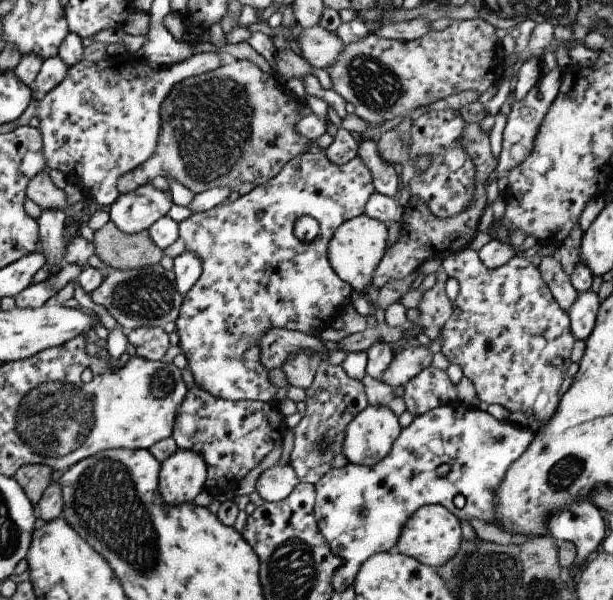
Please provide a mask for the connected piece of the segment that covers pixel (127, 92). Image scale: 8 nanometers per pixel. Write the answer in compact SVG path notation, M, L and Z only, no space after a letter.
M129 53L117 55L114 58L101 59L98 63L81 59L68 70L67 76L58 85L55 85L53 90L50 90L45 96L42 96L39 99L39 105L36 106L36 116L40 120L38 128L42 134L43 154L45 155L46 168L48 170L59 170L59 172L63 172L69 184L78 184L84 189L84 196L87 200L91 198L91 200L94 199L95 202L98 202L101 206L111 206L120 195L119 189L117 188L119 177L123 176L126 172L137 168L150 156L153 156L161 128L161 105L166 99L166 96L171 92L171 89L186 78L215 70L217 67L221 66L221 64L225 64L227 60L229 60L228 56L223 54L195 53L192 57L189 57L182 63L175 63L168 67L154 69L145 64L143 60L139 60L137 56L132 56Z

